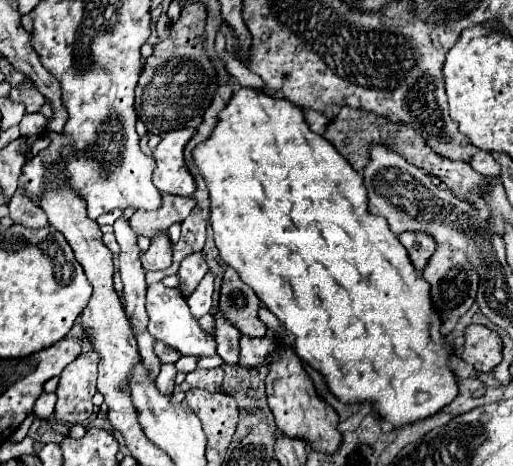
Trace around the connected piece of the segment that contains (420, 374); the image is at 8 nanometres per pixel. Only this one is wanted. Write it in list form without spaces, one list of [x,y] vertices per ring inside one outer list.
[[[240,89],[240,91],[230,99],[230,103],[224,107],[224,111],[220,113],[218,125],[216,125],[216,129],[212,131],[212,135],[210,135],[202,145],[196,147],[196,151],[194,151],[194,161],[196,161],[198,169],[200,169],[200,173],[204,175],[206,185],[208,185],[208,191],[210,191],[210,201],[212,201],[212,205],[210,205],[210,223],[212,223],[212,229],[214,229],[214,241],[216,241],[216,247],[218,247],[218,251],[220,251],[220,257],[222,257],[230,267],[234,267],[234,269],[238,271],[240,279],[242,279],[246,285],[250,285],[250,287],[256,291],[256,295],[260,297],[260,301],[264,303],[264,307],[266,307],[268,311],[272,311],[272,313],[278,317],[278,321],[280,321],[288,331],[294,333],[294,337],[296,337],[296,341],[294,341],[294,351],[296,351],[296,355],[298,355],[302,361],[306,361],[312,369],[316,369],[320,375],[324,375],[324,383],[326,383],[328,391],[330,391],[338,401],[342,401],[342,403],[346,403],[346,405],[348,405],[348,403],[370,403],[370,405],[374,407],[374,413],[378,413],[378,417],[380,417],[382,421],[388,421],[388,423],[392,423],[394,427],[404,427],[404,425],[416,423],[416,421],[420,421],[420,419],[428,419],[428,417],[432,417],[434,413],[438,413],[442,407],[446,407],[450,401],[454,401],[454,397],[458,395],[458,375],[450,369],[450,357],[452,357],[454,347],[448,343],[446,335],[442,335],[442,325],[444,325],[444,323],[442,323],[442,317],[438,317],[438,313],[436,313],[436,309],[434,309],[434,305],[432,305],[430,285],[424,281],[424,277],[420,275],[420,271],[414,267],[414,263],[410,261],[410,257],[408,257],[404,245],[400,245],[398,237],[396,237],[394,233],[390,233],[390,229],[388,229],[388,225],[386,225],[386,219],[368,213],[368,209],[366,209],[366,187],[364,187],[362,177],[360,177],[360,175],[352,169],[352,165],[334,149],[334,145],[332,145],[330,141],[326,141],[322,135],[310,131],[310,127],[308,127],[306,121],[304,121],[304,115],[302,115],[302,109],[300,109],[300,107],[296,107],[296,105],[290,103],[290,101],[286,101],[284,97],[280,99],[280,97],[272,97],[272,95],[268,95],[268,93],[262,93],[262,91]]]

